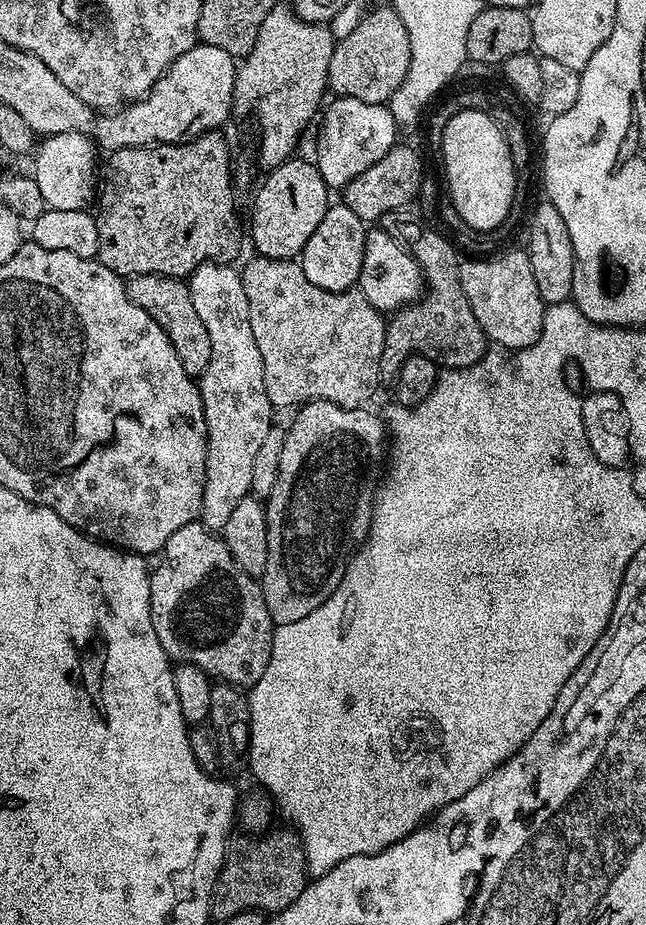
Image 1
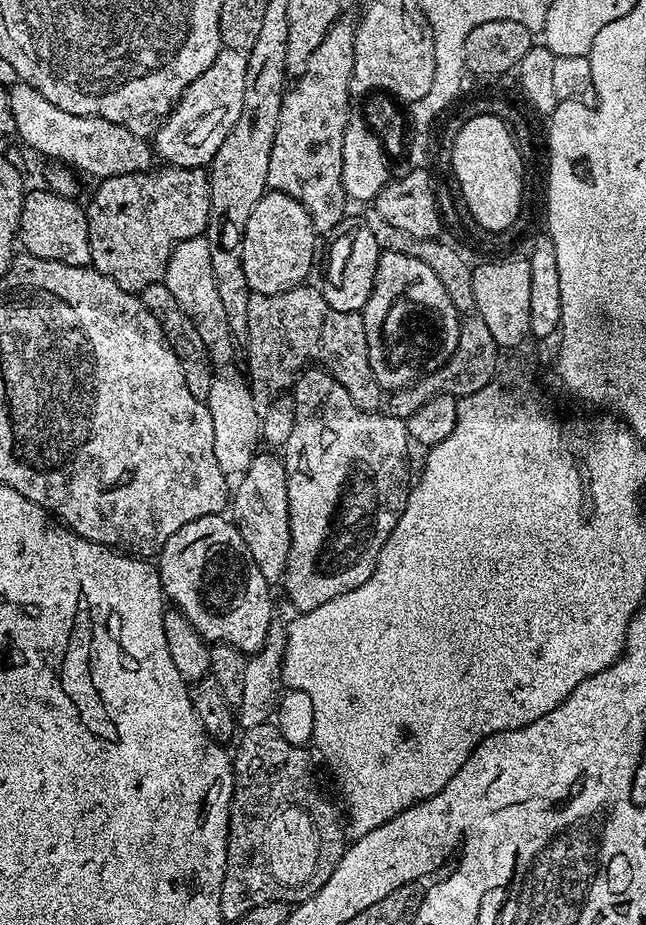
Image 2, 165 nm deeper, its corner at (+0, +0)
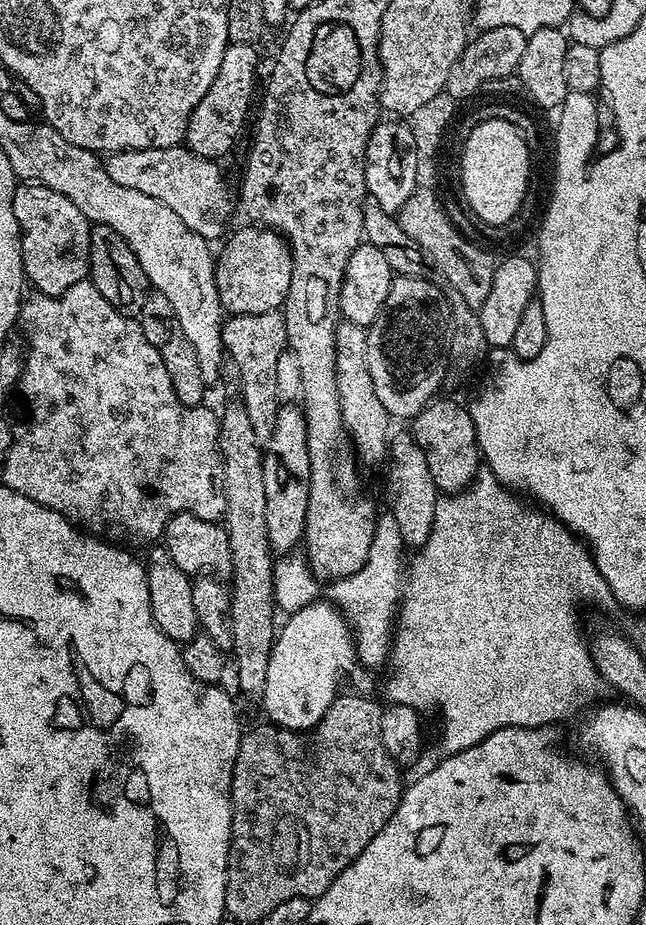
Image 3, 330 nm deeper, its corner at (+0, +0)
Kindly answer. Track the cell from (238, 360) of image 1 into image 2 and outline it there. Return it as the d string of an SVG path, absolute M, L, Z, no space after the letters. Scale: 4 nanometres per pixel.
M195 236L182 241L170 254L170 262L166 266L163 284L168 287L170 294L178 298L178 306L186 310L186 314L194 322L202 342L206 342L208 356L212 359L212 385L210 398L206 401L210 410L210 418L214 418L214 458L218 458L218 466L224 471L225 477L239 478L250 466L256 456L260 439L261 413L254 410L254 398L245 373L236 365L237 345L230 334L230 326L226 326L226 313L218 295L218 282L214 282L214 270L210 266L210 246L204 236Z

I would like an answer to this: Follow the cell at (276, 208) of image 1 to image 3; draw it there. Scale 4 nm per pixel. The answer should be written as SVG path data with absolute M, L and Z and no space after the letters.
M247 227L238 229L232 237L229 235L223 241L224 249L215 257L218 298L228 316L266 314L283 309L290 290L292 251L288 249L287 240L270 228Z

